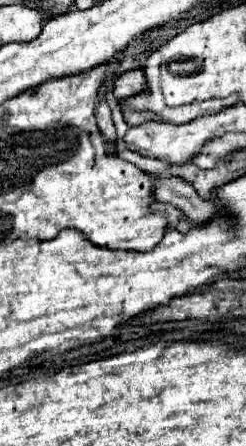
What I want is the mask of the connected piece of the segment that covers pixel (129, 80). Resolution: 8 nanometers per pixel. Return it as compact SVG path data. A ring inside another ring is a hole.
M135 68L135 70L127 70L123 72L117 80L115 80L115 98L119 100L125 100L133 94L139 94L141 90L145 88L145 76L143 76L143 70L141 68Z

